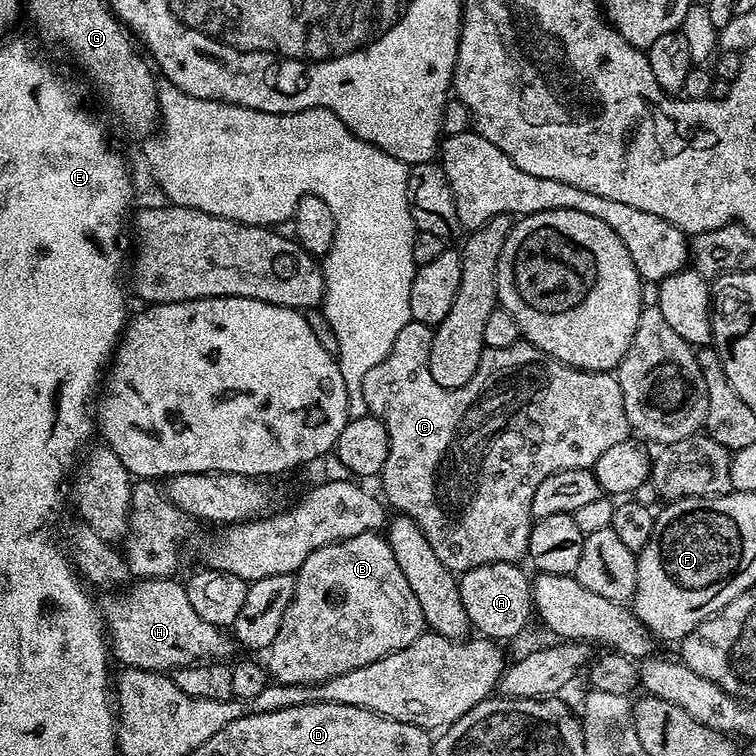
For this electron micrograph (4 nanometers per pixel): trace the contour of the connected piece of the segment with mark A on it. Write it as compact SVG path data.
M494 562L459 573L462 610L466 610L469 625L481 637L495 642L512 640L522 635L528 619L533 619L532 580L520 567L519 563Z

